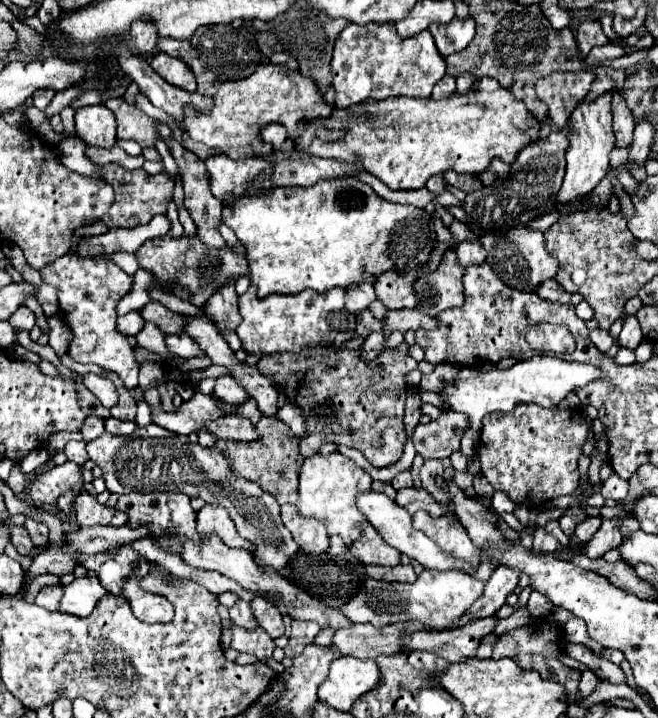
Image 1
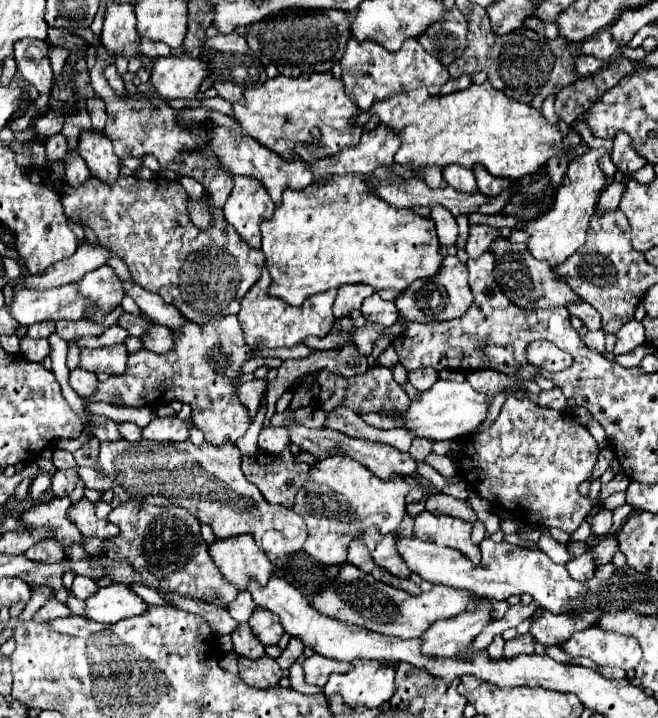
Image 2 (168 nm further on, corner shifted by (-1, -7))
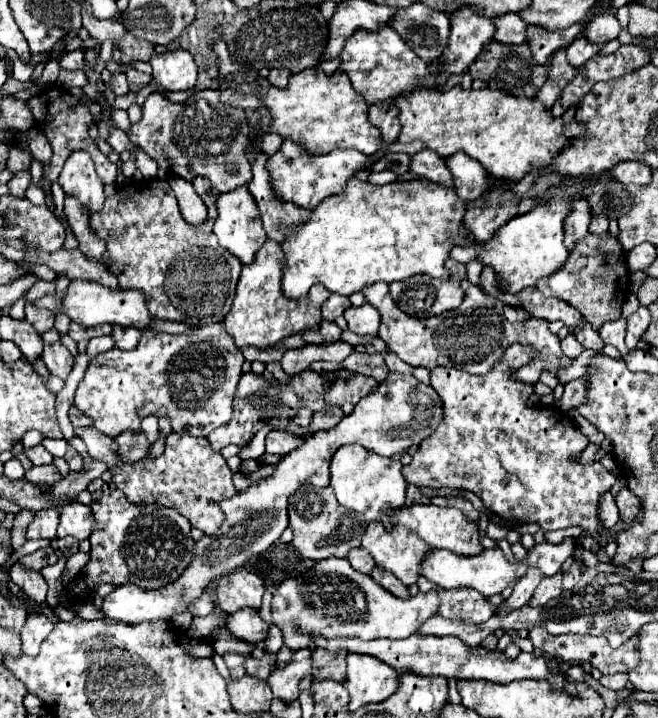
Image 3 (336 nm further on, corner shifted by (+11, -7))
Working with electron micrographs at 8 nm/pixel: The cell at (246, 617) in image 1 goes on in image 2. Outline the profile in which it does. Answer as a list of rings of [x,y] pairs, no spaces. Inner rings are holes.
[[[238,624],[238,628],[232,632],[234,652],[240,656],[248,656],[250,660],[256,660],[264,654],[264,646],[256,640],[256,636],[250,632],[250,624]]]

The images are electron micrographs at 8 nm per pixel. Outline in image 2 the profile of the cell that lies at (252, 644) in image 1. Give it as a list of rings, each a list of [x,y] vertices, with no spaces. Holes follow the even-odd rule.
[[[238,656],[238,662],[242,666],[240,670],[240,678],[256,688],[268,688],[272,684],[278,684],[278,680],[282,678],[282,670],[276,664],[274,658],[270,656],[260,656],[258,660],[250,660],[246,656]]]

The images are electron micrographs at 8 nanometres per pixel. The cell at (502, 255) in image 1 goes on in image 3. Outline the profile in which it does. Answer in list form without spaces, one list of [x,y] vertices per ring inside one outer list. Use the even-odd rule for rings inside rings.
[[[528,288],[520,292],[518,298],[522,300],[522,308],[528,314],[536,318],[544,318],[548,322],[560,320],[570,330],[570,334],[574,334],[574,330],[584,322],[580,312],[576,312],[570,304],[564,304],[562,300],[556,300],[556,298],[544,298],[536,288]]]

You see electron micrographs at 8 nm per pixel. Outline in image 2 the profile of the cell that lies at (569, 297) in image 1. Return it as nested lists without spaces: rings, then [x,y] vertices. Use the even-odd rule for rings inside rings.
[[[580,300],[576,304],[568,304],[568,312],[572,316],[578,316],[588,330],[598,330],[600,328],[600,314],[588,302]]]

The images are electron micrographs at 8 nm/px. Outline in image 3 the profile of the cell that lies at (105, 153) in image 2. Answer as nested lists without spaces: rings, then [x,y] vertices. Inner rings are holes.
[[[74,152],[66,160],[58,184],[64,194],[78,198],[90,212],[100,212],[104,206],[104,184],[96,176],[94,162],[86,152]]]

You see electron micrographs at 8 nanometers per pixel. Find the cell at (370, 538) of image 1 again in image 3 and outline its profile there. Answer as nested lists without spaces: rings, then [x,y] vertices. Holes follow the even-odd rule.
[[[382,522],[368,526],[362,546],[376,558],[380,568],[390,570],[406,586],[416,584],[420,578],[420,560],[434,550],[418,536],[412,536],[408,528],[402,528],[402,524],[394,526],[394,530],[386,530]]]

